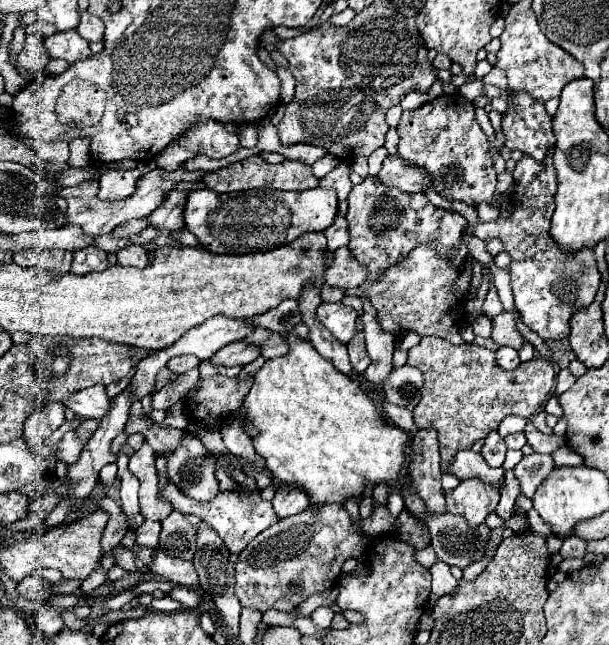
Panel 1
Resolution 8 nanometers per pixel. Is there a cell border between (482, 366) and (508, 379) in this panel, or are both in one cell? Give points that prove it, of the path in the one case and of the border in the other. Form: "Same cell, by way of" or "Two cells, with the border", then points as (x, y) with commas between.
Same cell, by way of (494, 376)

